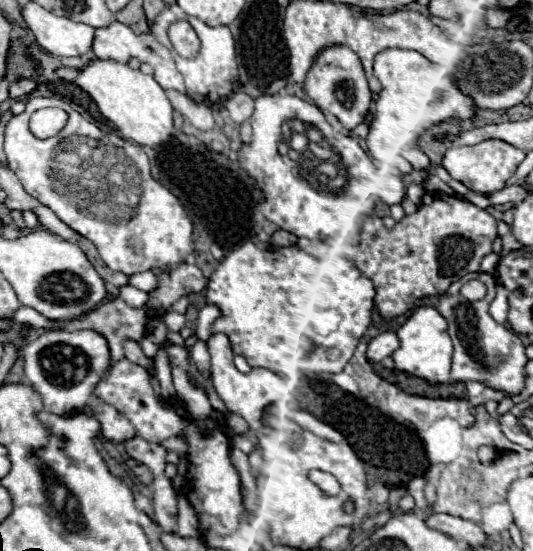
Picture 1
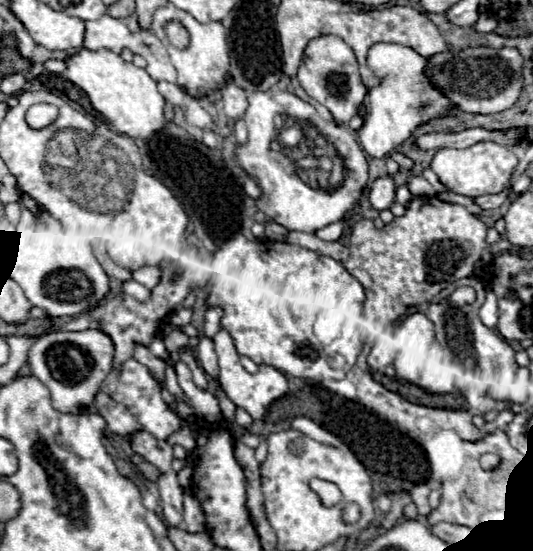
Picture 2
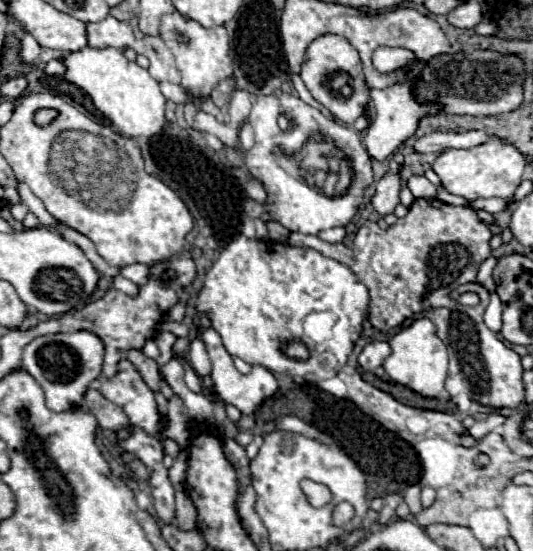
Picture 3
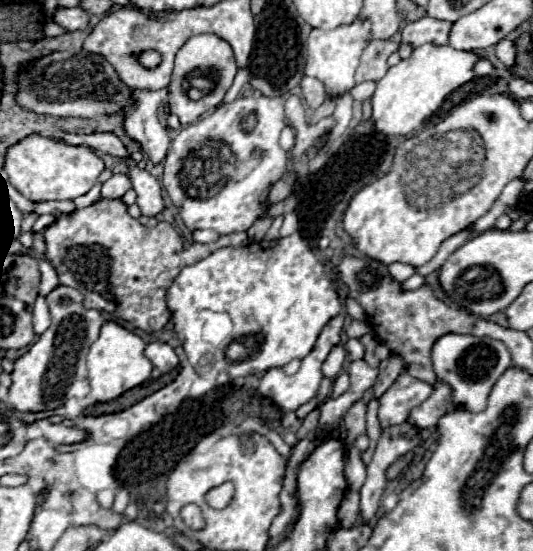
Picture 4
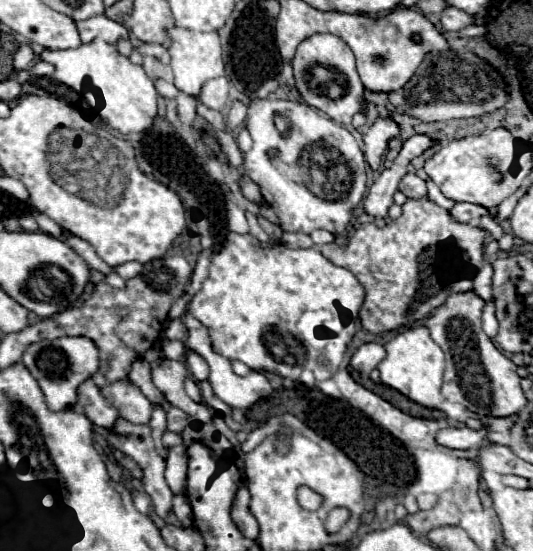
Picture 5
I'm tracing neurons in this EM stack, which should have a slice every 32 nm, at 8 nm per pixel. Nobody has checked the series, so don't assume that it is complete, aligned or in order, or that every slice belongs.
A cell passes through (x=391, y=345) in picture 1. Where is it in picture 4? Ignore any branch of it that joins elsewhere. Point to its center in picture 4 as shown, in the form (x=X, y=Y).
(x=163, y=358)

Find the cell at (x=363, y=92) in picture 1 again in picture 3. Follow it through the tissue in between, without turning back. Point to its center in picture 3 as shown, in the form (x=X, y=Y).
(x=331, y=70)

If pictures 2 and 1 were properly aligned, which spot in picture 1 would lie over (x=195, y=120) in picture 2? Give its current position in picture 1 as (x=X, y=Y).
(x=199, y=127)

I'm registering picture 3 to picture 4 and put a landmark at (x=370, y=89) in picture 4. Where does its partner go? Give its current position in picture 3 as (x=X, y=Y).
(x=162, y=89)

